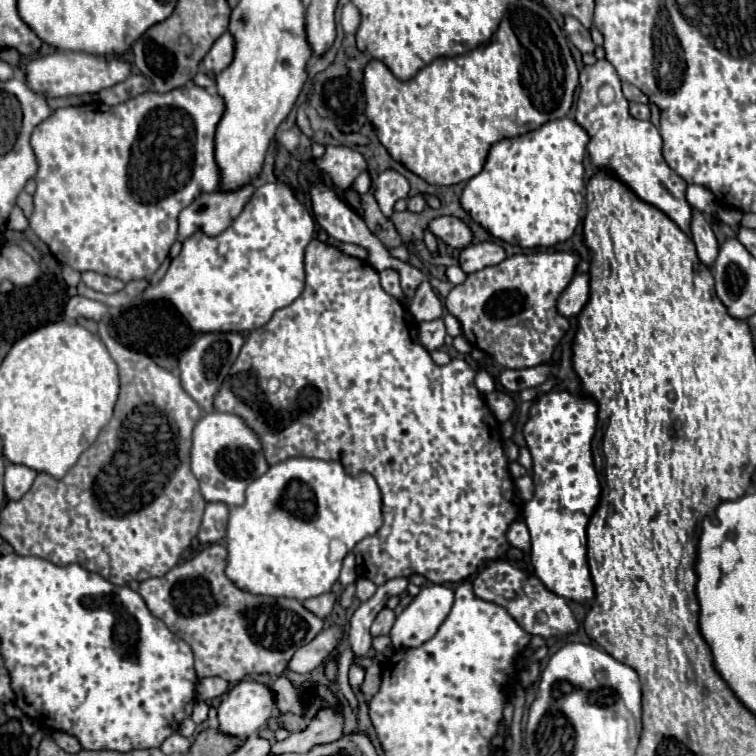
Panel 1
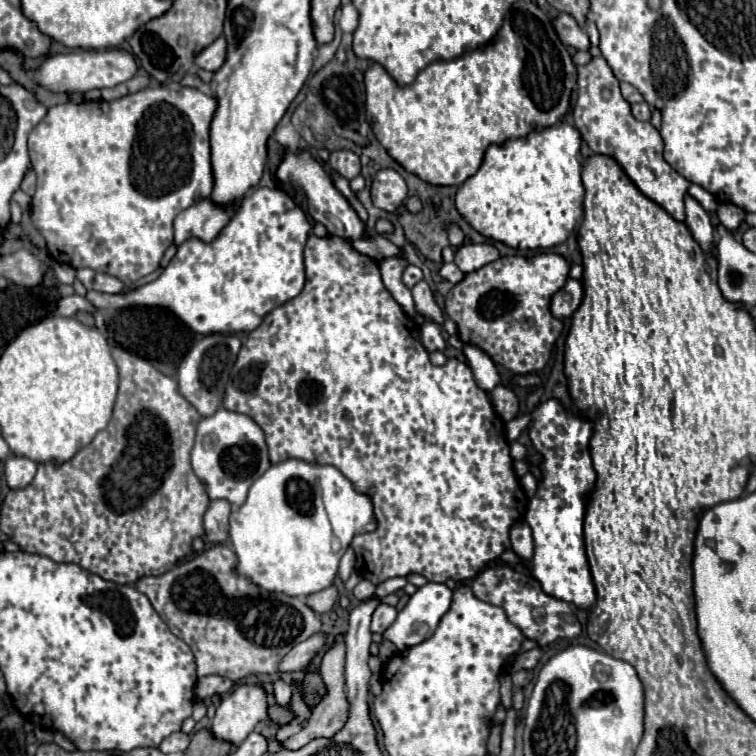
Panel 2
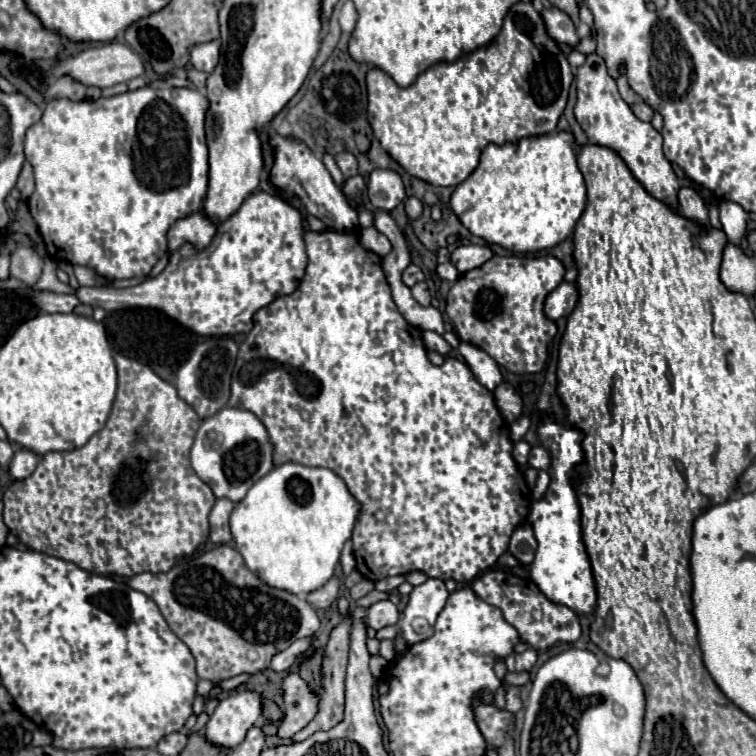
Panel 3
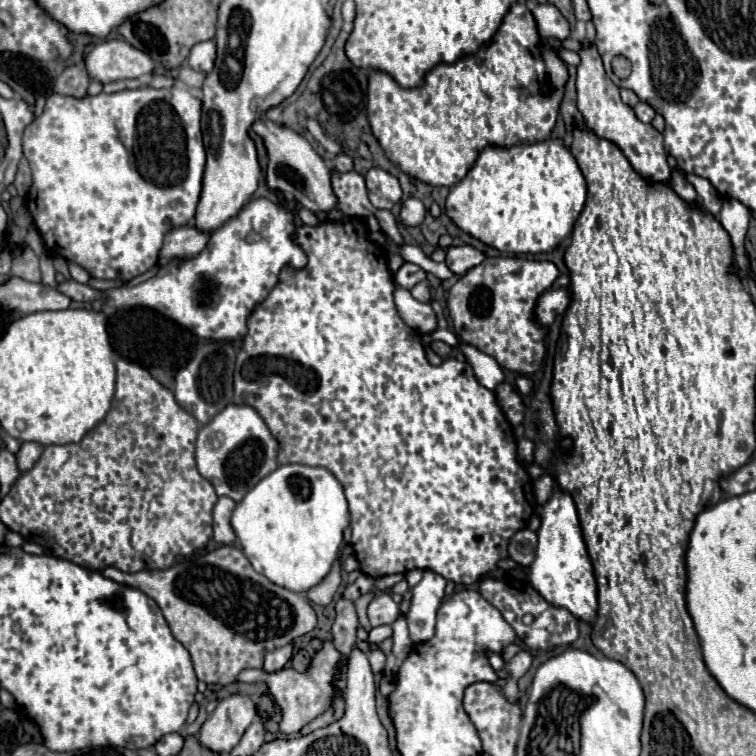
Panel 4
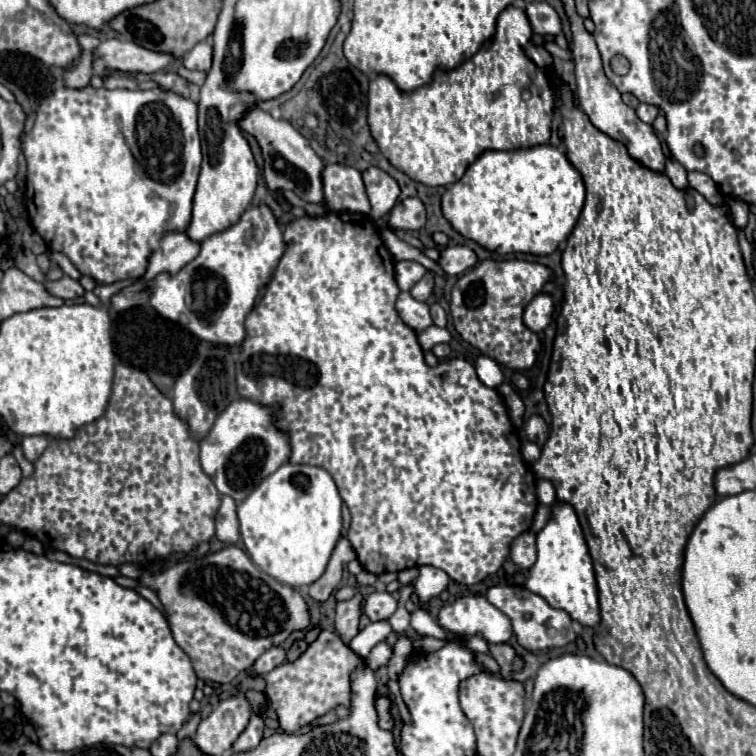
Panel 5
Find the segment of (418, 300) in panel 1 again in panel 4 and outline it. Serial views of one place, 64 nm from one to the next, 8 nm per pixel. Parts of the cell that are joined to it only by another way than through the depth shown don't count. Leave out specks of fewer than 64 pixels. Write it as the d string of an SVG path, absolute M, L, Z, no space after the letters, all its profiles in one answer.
M428 280L418 282L418 284L410 290L410 294L412 294L416 300L420 300L420 302L430 302L430 284L428 284Z

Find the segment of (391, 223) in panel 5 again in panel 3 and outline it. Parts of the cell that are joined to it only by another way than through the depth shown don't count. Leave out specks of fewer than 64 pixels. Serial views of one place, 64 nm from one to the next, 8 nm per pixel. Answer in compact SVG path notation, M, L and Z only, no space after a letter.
M406 198L406 202L404 202L404 208L406 208L406 216L408 216L408 220L416 220L416 218L420 218L420 214L422 214L422 202L418 200L418 198Z

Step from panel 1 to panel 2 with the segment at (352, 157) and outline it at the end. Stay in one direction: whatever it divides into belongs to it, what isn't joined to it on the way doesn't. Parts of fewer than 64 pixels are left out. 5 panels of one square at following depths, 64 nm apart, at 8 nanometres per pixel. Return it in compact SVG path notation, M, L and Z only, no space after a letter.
M350 150L332 152L328 166L334 168L336 172L340 172L348 180L352 180L352 178L356 178L360 174L360 158Z

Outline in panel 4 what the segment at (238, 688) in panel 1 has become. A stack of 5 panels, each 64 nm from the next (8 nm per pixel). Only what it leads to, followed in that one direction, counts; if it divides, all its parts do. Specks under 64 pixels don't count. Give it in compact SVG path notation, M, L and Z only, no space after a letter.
M234 694L218 702L216 710L200 728L200 744L216 754L228 754L240 742L244 730L256 718L256 706L250 696Z

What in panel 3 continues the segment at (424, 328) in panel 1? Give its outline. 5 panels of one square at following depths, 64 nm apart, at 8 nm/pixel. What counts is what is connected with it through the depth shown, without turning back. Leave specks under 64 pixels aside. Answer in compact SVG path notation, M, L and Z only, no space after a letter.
M424 332L424 344L426 344L428 350L436 350L442 356L446 356L450 352L448 342L440 334L436 334L436 332Z

